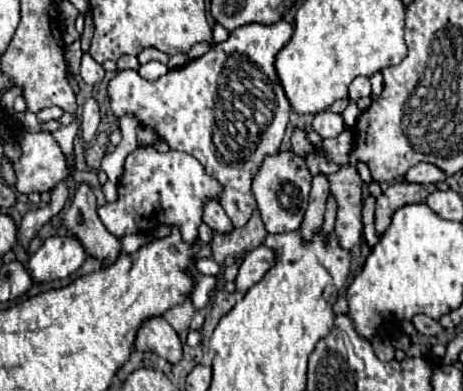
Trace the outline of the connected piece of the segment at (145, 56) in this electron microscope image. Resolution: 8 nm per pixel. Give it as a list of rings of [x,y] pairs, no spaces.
[[[145,48],[139,56],[139,62],[141,64],[145,64],[145,62],[151,62],[151,60],[159,60],[159,62],[163,62],[163,64],[167,64],[167,60],[169,60],[169,56],[165,54],[165,52],[161,52],[161,50],[157,50],[157,48]]]

